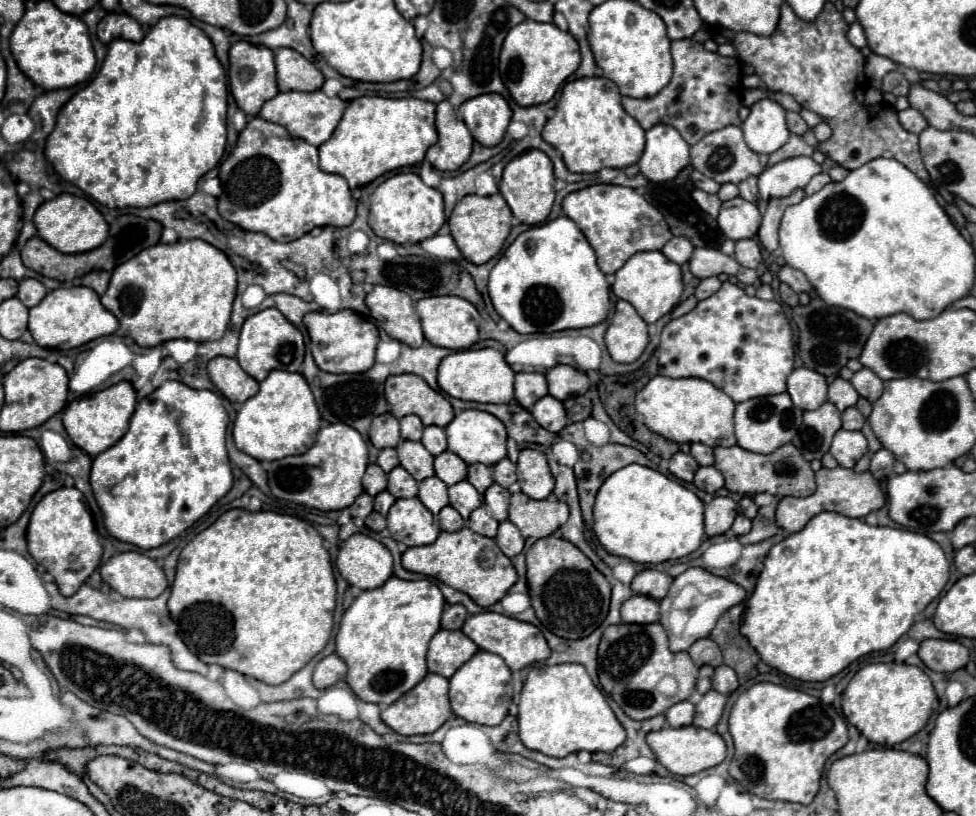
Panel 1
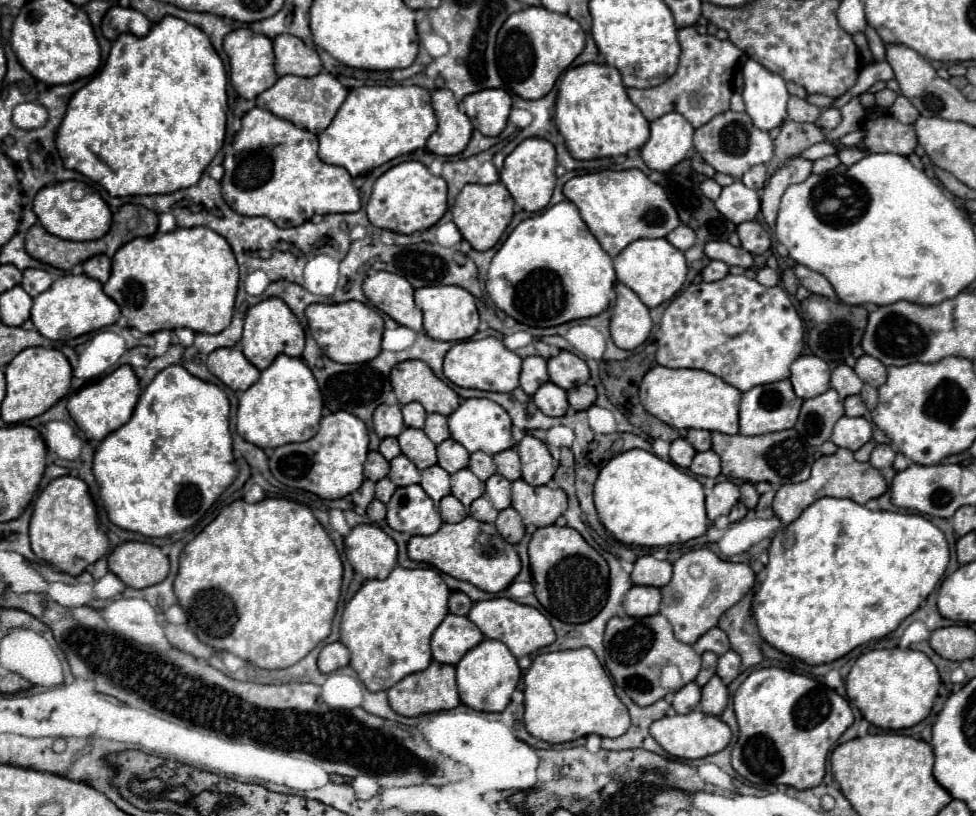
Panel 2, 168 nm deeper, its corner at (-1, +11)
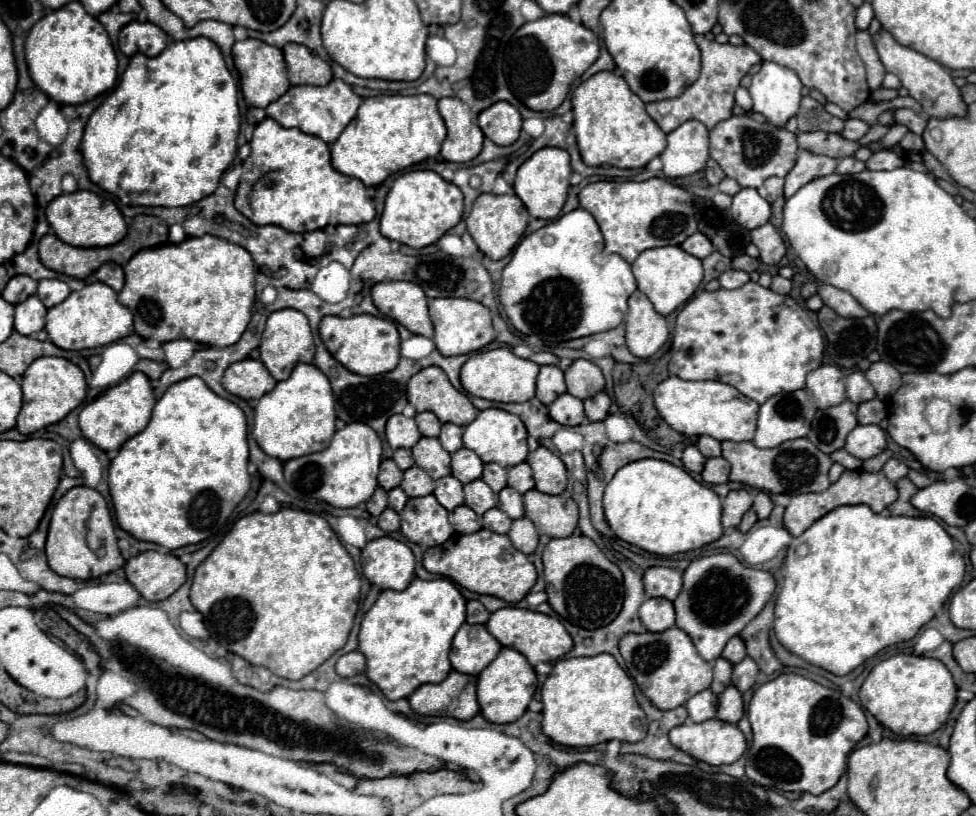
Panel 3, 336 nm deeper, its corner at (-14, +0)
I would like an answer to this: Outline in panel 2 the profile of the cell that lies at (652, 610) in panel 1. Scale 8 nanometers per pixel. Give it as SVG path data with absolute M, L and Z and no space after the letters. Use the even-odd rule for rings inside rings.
M634 585L630 593L626 593L624 609L630 617L648 617L658 613L660 609L660 589Z

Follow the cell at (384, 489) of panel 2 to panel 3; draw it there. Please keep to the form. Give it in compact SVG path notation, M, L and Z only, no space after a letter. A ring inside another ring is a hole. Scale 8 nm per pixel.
M401 488L389 490L389 506L391 506L395 512L401 512L407 500L409 500L409 498L407 498L407 494L405 494Z

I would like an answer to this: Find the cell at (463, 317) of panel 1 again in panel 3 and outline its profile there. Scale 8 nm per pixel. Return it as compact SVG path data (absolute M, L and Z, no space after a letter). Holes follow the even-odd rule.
M435 298L429 300L429 314L435 326L433 342L443 356L477 352L495 338L491 312L483 304L469 298Z

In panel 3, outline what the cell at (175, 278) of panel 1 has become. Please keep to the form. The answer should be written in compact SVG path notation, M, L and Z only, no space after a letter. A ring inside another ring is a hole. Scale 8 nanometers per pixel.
M205 234L187 238L179 244L163 244L157 248L139 250L125 266L125 286L119 292L119 302L135 316L135 332L141 338L153 338L161 344L187 338L193 342L225 348L235 344L251 320L251 308L256 300L255 264L251 254L223 238Z

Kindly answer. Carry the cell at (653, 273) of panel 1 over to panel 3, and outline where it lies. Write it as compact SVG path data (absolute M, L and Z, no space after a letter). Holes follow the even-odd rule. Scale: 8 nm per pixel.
M663 246L663 248L645 250L639 254L639 258L631 266L633 266L633 274L639 290L651 300L655 310L663 316L683 306L695 294L695 290L703 280L701 260L683 252L681 246Z

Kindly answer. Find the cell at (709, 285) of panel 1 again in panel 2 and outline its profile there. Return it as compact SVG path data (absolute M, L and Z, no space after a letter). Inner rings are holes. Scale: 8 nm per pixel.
M710 261L704 269L702 269L702 281L710 283L710 281L718 281L722 277L728 275L728 265L724 261Z

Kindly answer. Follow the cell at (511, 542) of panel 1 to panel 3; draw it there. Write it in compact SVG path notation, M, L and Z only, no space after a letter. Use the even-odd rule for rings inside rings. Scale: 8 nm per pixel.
M527 518L513 520L513 526L507 536L513 542L513 546L517 550L521 550L523 554L535 552L537 544L539 544L539 534L535 530L535 524L531 524L531 520L527 520Z

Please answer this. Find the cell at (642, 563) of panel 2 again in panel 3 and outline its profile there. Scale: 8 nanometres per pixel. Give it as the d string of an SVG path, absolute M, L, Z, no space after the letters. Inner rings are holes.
M647 568L643 574L643 584L647 596L659 596L667 600L675 600L681 590L681 574L673 568Z

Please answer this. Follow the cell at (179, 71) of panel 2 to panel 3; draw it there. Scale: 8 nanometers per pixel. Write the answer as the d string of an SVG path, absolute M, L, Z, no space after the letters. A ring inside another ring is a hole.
M193 38L193 40L173 42L155 58L147 58L143 54L135 54L131 58L131 62L129 62L125 74L121 76L119 84L115 86L115 90L89 118L85 134L83 134L83 142L81 142L81 154L83 154L91 182L95 182L103 190L115 194L123 204L129 204L129 206L183 207L201 200L203 196L209 196L211 192L215 192L221 174L231 166L231 162L237 154L237 134L240 131L240 121L241 114L239 106L237 106L237 82L229 74L217 44L211 42L209 38Z

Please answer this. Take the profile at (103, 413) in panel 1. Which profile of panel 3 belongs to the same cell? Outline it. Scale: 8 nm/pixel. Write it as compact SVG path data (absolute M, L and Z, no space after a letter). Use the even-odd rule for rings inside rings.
M133 372L129 378L125 378L117 386L107 388L99 398L85 404L85 408L79 414L79 428L83 432L83 438L105 452L119 450L125 440L139 434L147 426L153 412L153 404L155 396L149 378L143 372Z

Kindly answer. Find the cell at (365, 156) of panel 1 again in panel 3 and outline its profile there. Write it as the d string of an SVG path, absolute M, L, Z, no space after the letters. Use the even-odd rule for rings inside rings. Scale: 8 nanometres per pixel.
M373 96L363 100L357 116L331 144L331 164L341 174L359 178L365 186L379 186L391 174L439 156L445 136L447 130L433 96Z

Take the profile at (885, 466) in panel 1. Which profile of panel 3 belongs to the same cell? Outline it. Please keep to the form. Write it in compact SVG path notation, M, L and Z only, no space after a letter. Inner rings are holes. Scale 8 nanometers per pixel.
M895 458L887 460L887 464L883 466L883 474L885 474L891 482L897 482L897 480L905 478L905 476L907 476L907 472L909 472L909 468L907 468L903 462L895 460Z

